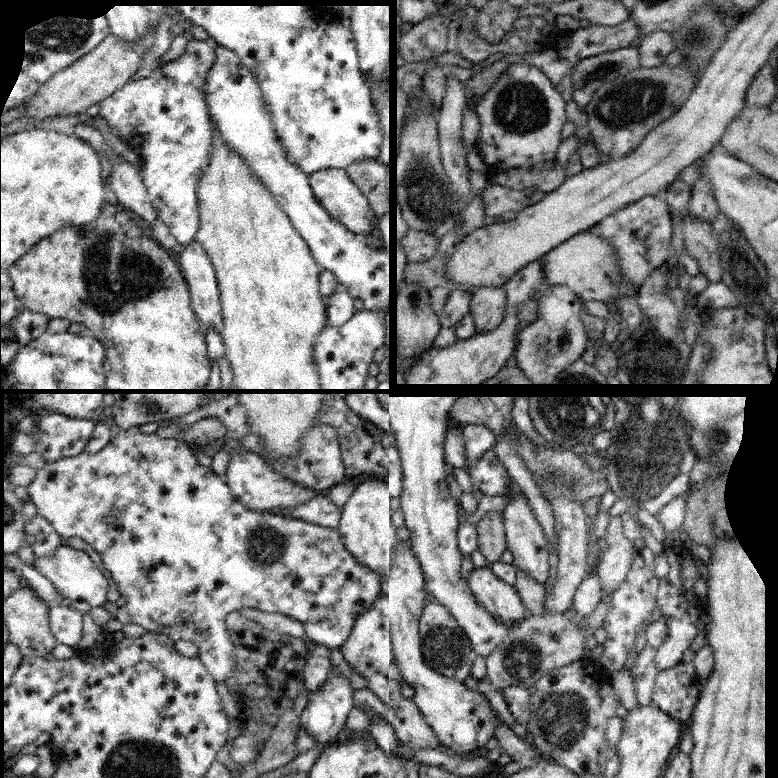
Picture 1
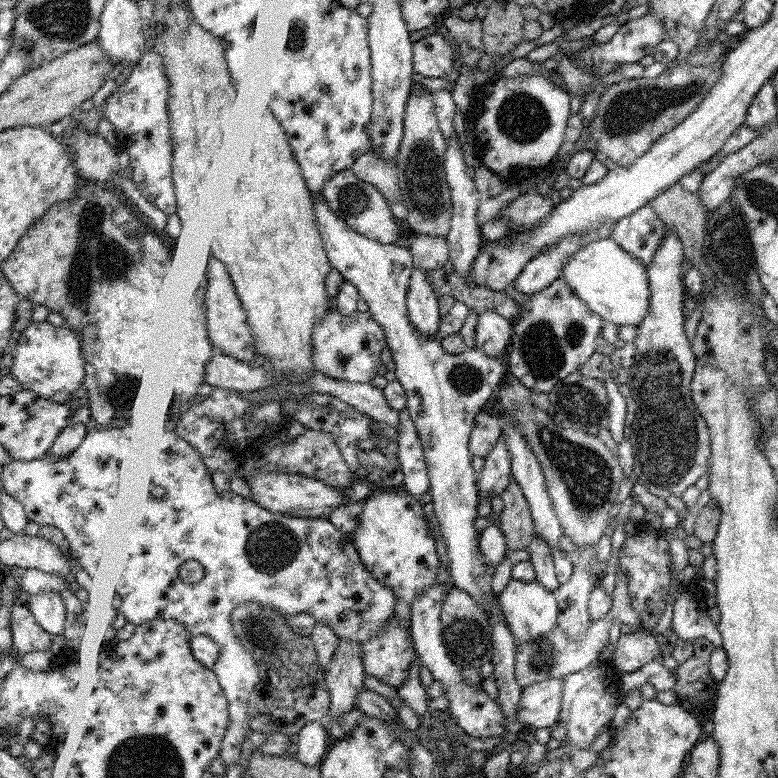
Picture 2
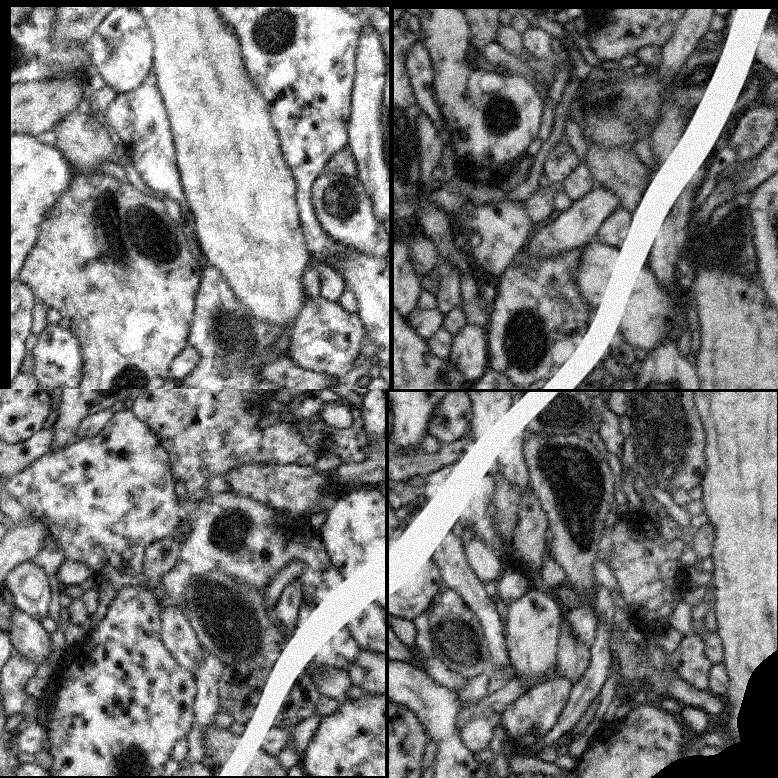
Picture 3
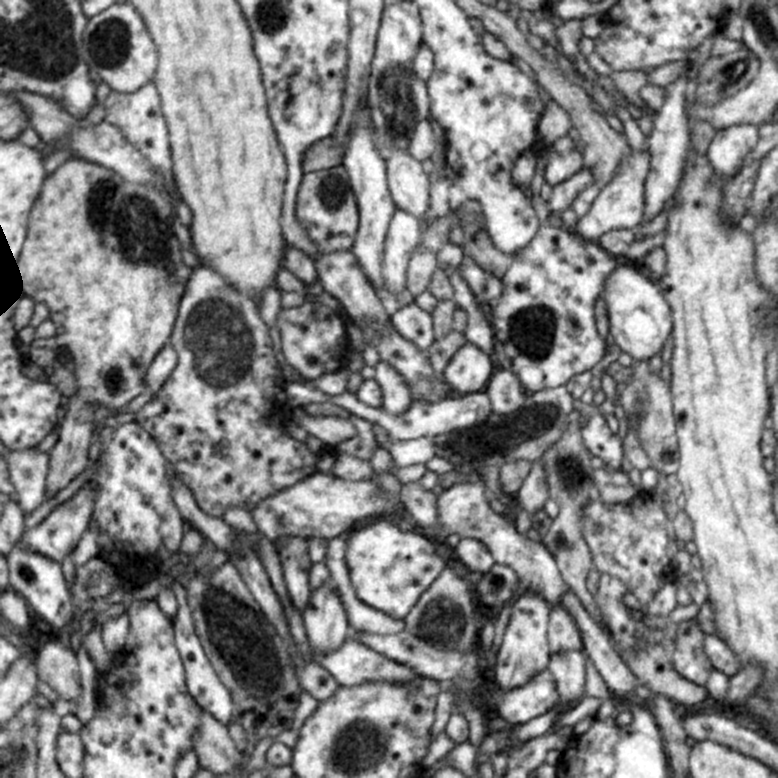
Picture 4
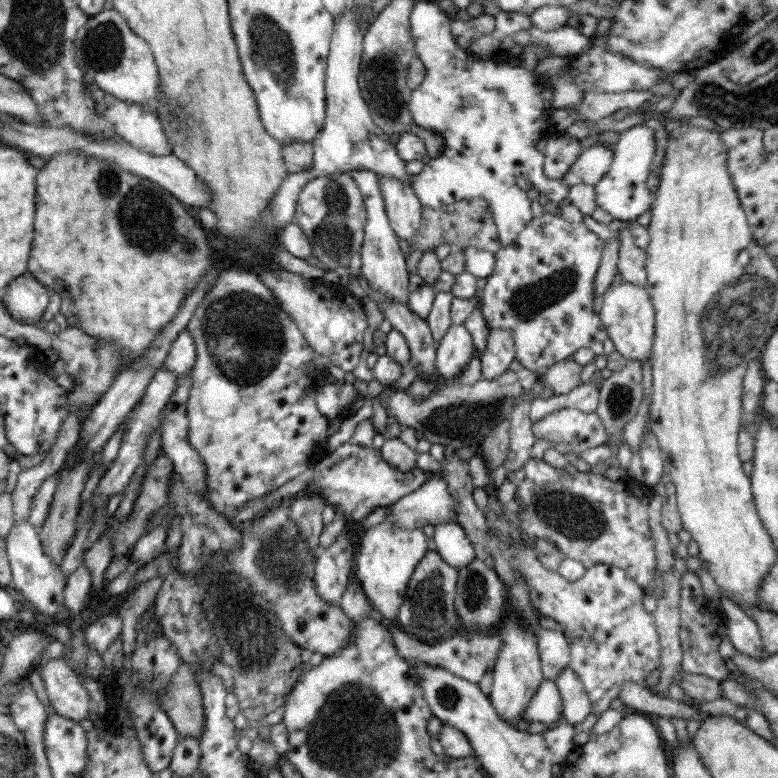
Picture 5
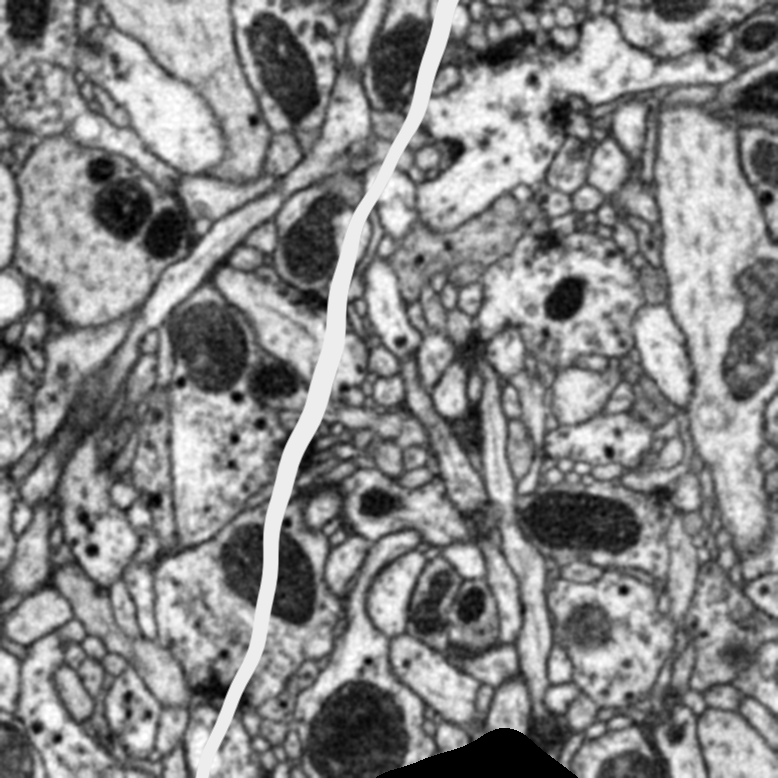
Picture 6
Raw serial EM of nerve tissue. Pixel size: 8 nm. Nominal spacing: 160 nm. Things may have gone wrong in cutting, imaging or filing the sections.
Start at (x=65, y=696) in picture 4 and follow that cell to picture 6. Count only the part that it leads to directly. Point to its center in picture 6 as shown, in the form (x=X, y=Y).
(x=68, y=683)

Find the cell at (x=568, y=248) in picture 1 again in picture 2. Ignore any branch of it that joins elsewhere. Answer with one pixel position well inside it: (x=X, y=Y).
(x=616, y=285)

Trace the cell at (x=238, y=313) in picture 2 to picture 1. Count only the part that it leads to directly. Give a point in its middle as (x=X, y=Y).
(x=194, y=261)

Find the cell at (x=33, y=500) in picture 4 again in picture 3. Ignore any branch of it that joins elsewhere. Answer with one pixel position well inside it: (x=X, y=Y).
(x=9, y=459)

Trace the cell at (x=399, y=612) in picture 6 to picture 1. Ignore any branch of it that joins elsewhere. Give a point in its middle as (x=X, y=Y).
(x=373, y=525)

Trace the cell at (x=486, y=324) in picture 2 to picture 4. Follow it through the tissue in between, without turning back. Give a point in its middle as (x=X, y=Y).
(x=471, y=371)

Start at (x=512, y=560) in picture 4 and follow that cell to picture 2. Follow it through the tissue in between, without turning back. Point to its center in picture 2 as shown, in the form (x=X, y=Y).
(x=493, y=481)

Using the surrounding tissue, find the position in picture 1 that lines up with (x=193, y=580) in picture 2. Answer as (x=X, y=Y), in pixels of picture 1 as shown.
(x=184, y=581)

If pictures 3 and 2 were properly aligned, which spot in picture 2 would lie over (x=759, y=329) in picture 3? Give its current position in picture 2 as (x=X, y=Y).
(x=753, y=316)

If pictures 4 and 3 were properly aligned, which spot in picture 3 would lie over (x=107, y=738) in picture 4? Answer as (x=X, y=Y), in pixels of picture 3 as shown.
(x=83, y=716)

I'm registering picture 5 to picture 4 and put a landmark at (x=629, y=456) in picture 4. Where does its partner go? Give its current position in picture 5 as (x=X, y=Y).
(x=610, y=446)

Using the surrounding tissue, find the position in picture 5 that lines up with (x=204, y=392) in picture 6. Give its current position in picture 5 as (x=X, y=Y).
(x=231, y=384)

